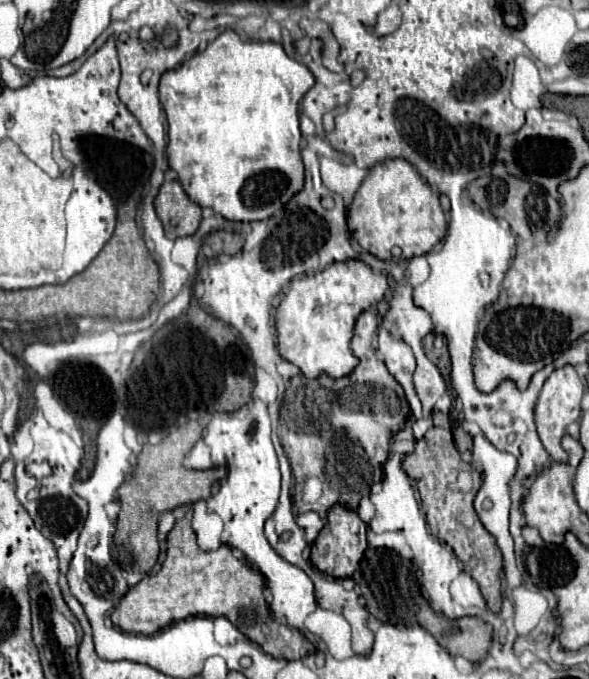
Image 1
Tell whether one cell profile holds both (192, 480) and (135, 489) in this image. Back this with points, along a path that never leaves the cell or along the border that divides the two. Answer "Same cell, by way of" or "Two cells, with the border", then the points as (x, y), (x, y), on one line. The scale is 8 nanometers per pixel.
Same cell, by way of (163, 475)

